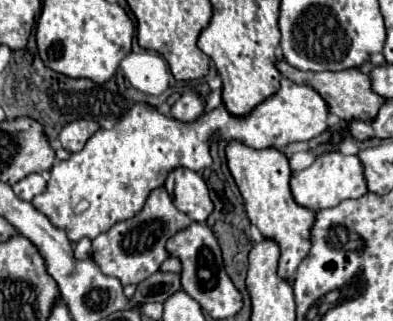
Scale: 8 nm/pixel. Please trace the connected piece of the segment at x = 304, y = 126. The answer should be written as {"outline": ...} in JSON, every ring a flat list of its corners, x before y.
{"outline":[[287,77,281,79,279,91,267,101,263,101,261,105,257,105,247,119,233,117,225,111,225,107,219,107,199,117,197,121,181,123,157,113,157,109,145,103,137,103,131,109,131,113,127,113,127,117,123,117,123,121,119,121,113,129,101,129,99,133,95,133,95,137,91,137,91,141,87,141,83,151,73,153,67,161,59,161,51,169,47,189,41,195,33,197,31,203,37,211,47,215,55,227,63,229,69,241,79,241,83,237,95,239,99,233,107,231,111,225,137,215,147,199,147,193,155,187,161,187,165,183,167,173,173,171,175,167,187,167,191,171,209,168,213,162,209,152,210,146,220,139,227,139,227,141,239,139,253,149,265,149,265,147,283,149,289,143,309,141,313,137,319,137,327,127,329,127,329,105,325,103,325,99,313,87,297,85]]}

